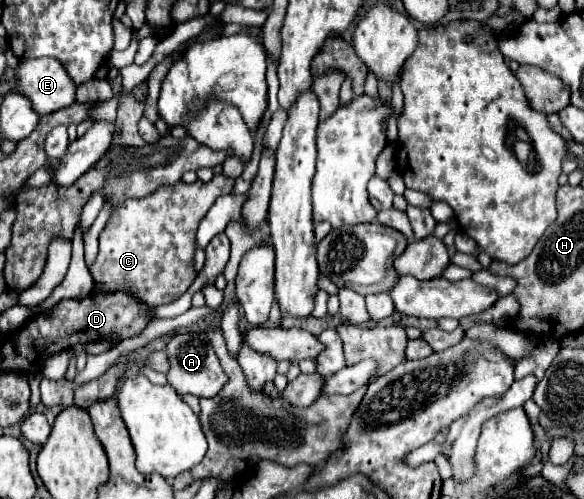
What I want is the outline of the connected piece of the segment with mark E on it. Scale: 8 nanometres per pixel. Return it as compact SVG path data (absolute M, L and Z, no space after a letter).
M56 58L20 62L16 70L18 92L32 100L38 114L52 114L76 102L76 84Z

